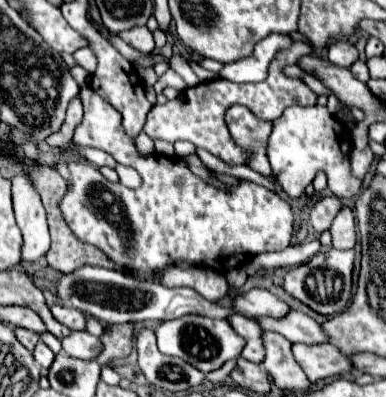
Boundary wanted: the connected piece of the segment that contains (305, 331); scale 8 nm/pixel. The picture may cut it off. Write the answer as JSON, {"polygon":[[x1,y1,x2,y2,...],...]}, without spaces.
{"polygon":[[290,310,288,318,258,318,258,324,262,326,262,330,274,330,280,332,284,338,288,338,292,344,294,342,302,342,302,344,324,344,328,342,326,332,322,330,322,326,312,320,310,316]]}

